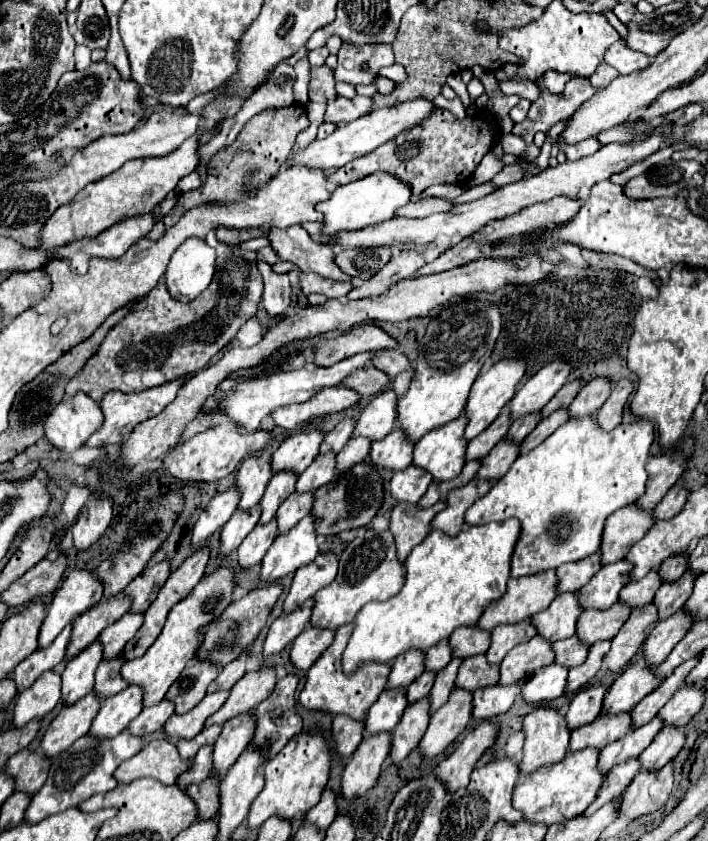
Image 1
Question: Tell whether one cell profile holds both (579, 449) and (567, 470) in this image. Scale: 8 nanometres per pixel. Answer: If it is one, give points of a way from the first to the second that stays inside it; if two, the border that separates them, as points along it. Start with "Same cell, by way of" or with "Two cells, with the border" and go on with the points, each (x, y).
Same cell, by way of (569, 459)

